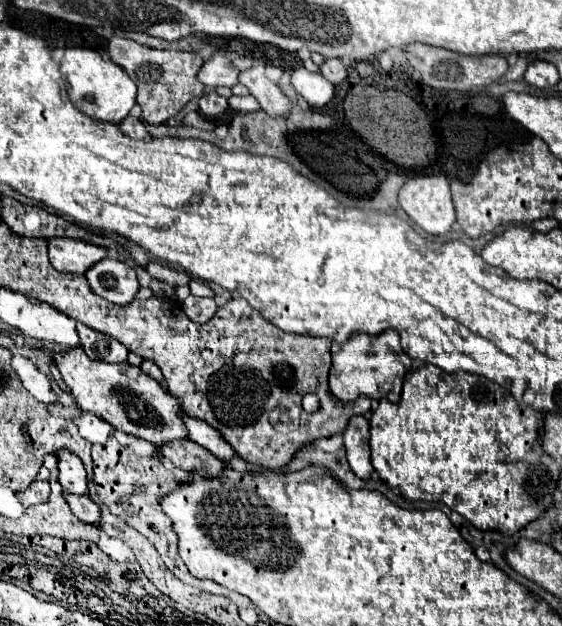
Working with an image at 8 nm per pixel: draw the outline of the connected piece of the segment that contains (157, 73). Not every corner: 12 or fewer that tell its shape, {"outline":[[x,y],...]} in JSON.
{"outline":[[114,36],[110,58],[138,86],[142,120],[164,124],[206,86],[196,52]]}

